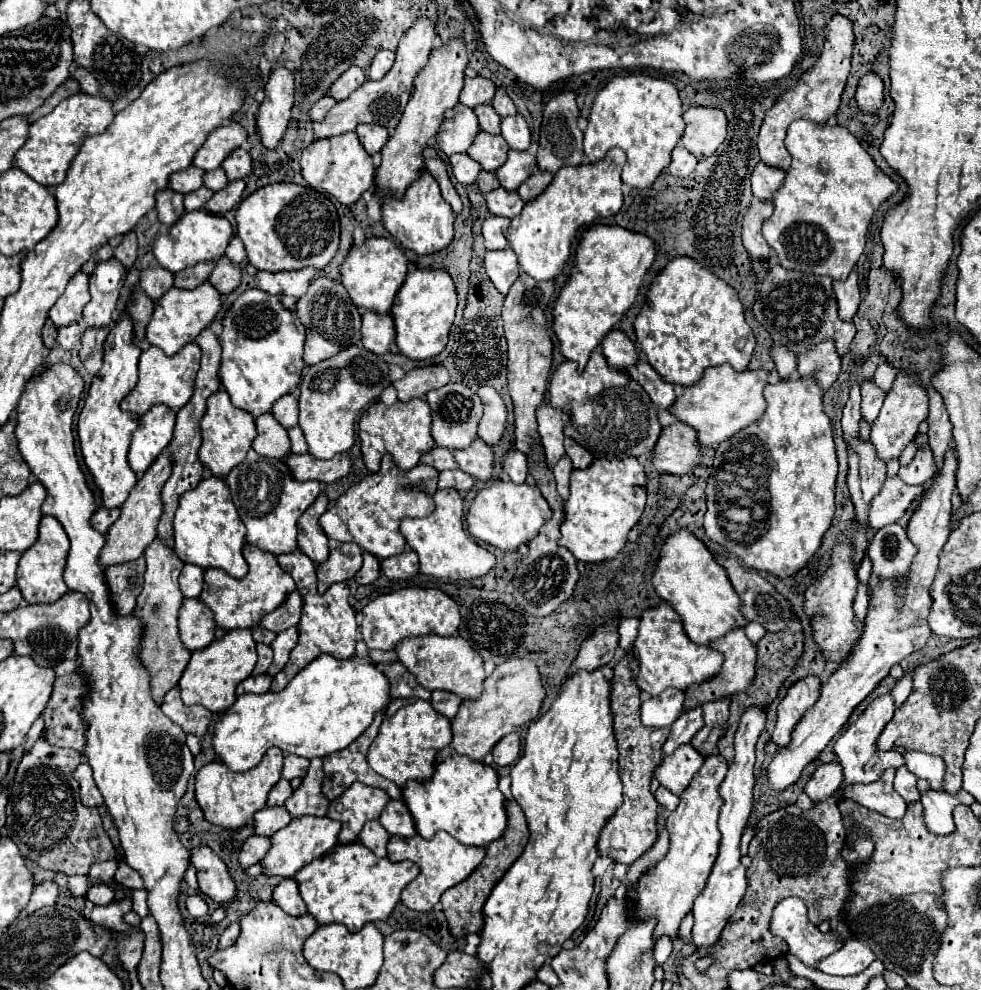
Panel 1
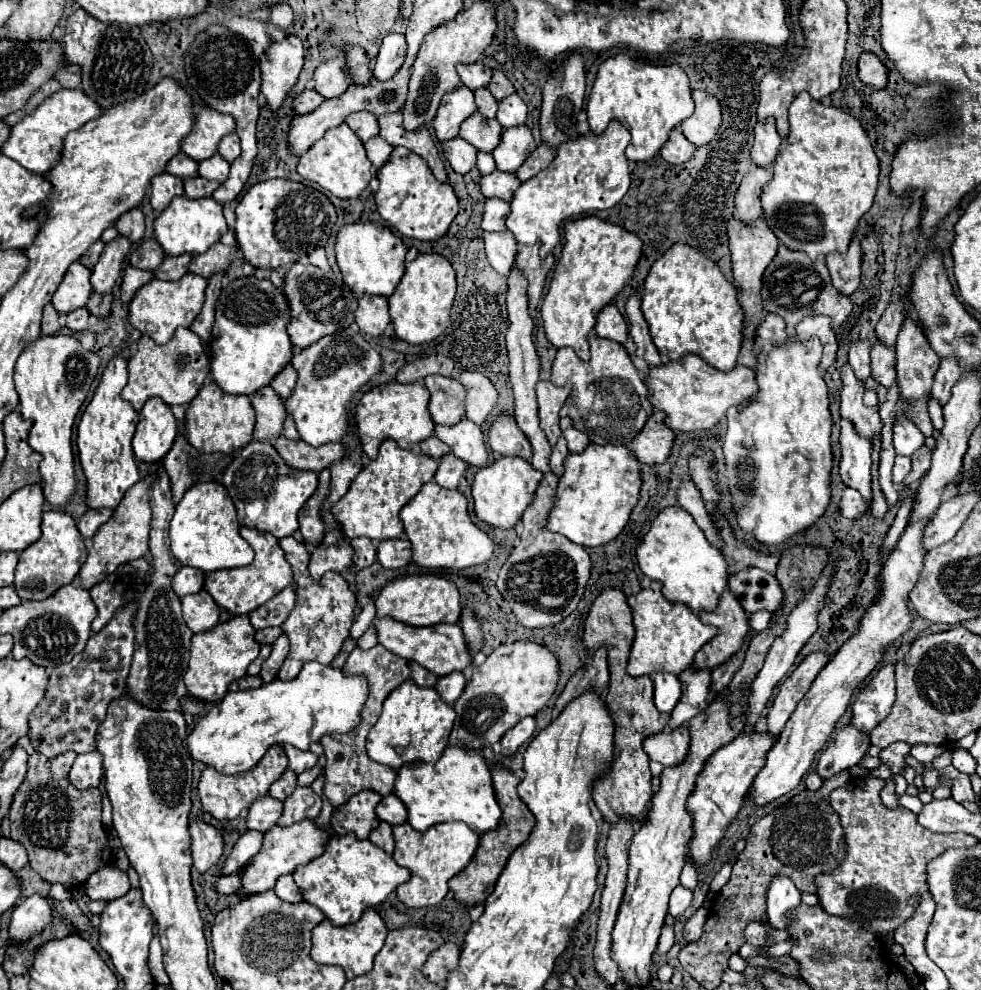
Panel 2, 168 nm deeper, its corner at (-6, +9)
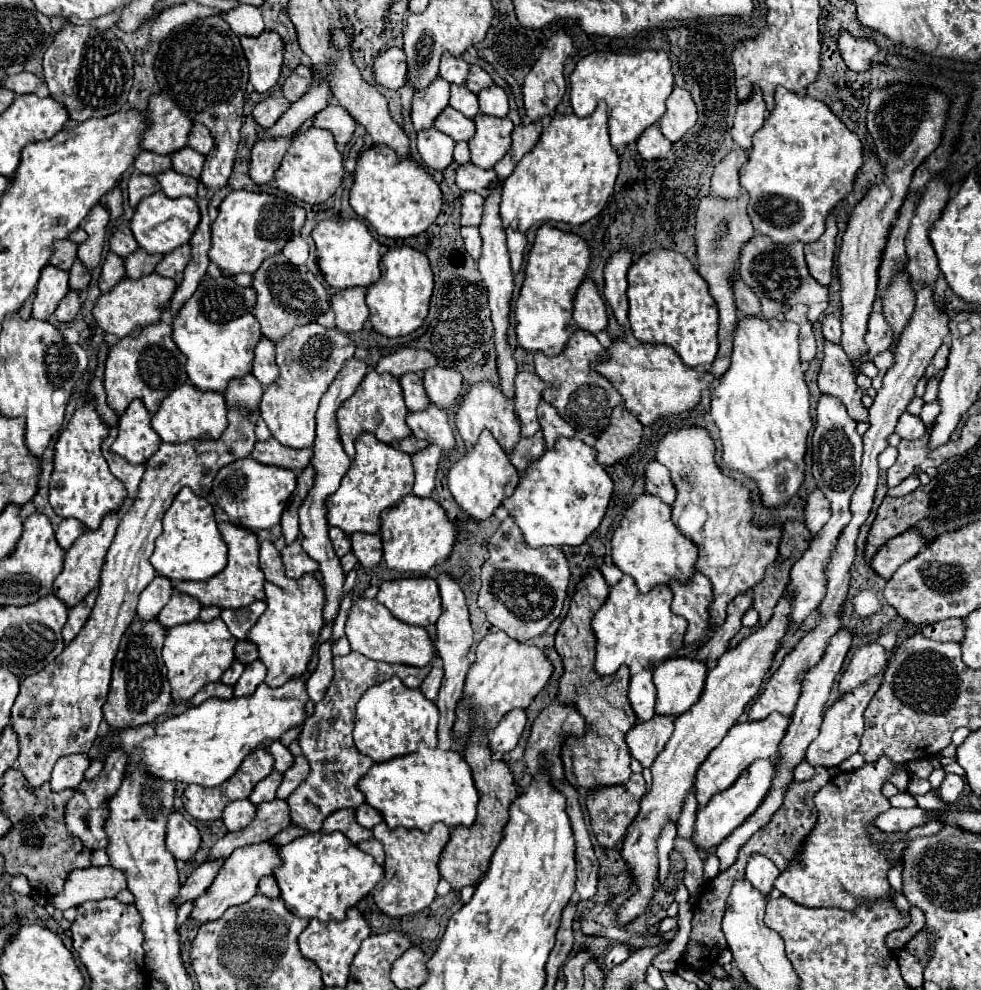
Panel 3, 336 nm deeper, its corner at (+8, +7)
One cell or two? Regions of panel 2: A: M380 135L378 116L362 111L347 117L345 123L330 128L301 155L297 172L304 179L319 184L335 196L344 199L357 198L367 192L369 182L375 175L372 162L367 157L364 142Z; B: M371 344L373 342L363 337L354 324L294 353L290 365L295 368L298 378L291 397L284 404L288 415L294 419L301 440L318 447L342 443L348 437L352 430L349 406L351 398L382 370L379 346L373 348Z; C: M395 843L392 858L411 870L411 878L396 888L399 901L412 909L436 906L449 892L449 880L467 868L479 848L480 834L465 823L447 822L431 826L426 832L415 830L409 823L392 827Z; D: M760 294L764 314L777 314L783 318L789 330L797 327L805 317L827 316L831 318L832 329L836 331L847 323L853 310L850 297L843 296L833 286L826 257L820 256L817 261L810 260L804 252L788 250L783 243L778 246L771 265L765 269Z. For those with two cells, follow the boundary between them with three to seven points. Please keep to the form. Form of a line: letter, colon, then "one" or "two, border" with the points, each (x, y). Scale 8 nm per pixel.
A: two, border (344, 124), (354, 132), (363, 142)
B: one
C: one
D: one

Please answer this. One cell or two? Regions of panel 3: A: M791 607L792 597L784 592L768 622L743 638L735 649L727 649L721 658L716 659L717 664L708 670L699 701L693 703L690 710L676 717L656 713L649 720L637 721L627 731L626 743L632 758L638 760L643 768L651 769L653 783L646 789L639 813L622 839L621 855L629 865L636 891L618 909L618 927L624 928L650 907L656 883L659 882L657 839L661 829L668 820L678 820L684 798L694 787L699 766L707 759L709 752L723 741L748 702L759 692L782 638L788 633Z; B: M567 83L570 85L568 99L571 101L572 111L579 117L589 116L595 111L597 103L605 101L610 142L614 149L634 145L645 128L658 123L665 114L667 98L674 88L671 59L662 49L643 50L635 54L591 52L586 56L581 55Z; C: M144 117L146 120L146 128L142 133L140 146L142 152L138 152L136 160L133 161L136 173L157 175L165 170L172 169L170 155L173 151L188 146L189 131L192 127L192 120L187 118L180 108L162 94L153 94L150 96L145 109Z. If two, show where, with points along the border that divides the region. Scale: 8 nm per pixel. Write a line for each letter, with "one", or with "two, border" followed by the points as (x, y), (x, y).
A: two, border (676, 717), (672, 733), (652, 762), (651, 768)
B: one
C: two, border (142, 150), (147, 149), (155, 153), (169, 155)

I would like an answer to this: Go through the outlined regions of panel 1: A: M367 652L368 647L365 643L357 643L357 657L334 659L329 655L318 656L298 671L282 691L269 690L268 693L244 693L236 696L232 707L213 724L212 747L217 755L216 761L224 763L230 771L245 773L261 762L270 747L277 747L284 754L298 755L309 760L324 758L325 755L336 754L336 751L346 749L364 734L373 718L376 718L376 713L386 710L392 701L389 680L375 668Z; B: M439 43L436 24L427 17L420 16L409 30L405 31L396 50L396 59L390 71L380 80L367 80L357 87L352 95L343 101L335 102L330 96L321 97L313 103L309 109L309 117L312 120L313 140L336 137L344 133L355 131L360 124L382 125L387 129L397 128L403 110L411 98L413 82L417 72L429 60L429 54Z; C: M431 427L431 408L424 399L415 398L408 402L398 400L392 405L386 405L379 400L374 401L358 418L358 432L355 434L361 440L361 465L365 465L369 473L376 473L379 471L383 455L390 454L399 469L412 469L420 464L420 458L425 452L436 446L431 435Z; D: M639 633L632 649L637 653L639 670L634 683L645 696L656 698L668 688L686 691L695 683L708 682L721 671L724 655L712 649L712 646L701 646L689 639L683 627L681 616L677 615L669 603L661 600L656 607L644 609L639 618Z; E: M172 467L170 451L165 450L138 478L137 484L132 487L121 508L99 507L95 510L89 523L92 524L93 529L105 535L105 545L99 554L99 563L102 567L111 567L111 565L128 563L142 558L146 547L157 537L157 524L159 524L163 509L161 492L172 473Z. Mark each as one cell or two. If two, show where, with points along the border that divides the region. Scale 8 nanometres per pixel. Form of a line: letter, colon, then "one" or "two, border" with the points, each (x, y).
A: one
B: two, border (336, 102), (321, 120), (312, 121)
C: one
D: one
E: two, border (120, 508), (117, 518), (106, 531), (106, 534)

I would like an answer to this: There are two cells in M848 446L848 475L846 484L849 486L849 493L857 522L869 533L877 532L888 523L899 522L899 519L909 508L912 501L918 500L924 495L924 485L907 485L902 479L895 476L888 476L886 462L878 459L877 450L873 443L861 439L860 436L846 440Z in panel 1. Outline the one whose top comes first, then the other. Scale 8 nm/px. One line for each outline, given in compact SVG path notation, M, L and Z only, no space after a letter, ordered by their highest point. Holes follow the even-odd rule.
M858 436L846 440L846 444L849 453L846 484L854 503L857 522L868 531L866 512L869 503L881 491L881 486L888 477L886 462L878 459L877 450L871 440L865 441Z
M897 475L886 477L866 512L869 533L877 532L888 523L899 522L912 501L921 498L924 492L924 485L907 485Z

